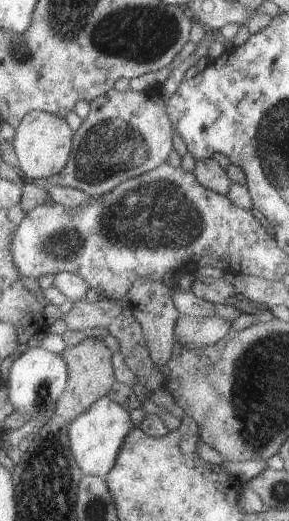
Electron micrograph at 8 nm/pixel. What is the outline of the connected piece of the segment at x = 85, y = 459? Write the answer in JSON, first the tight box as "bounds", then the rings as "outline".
{"bounds":[68,397,134,477],"outline":[[[111,397],[100,398],[68,427],[71,450],[85,475],[106,477],[115,467],[128,434],[134,429],[132,412]]]}

